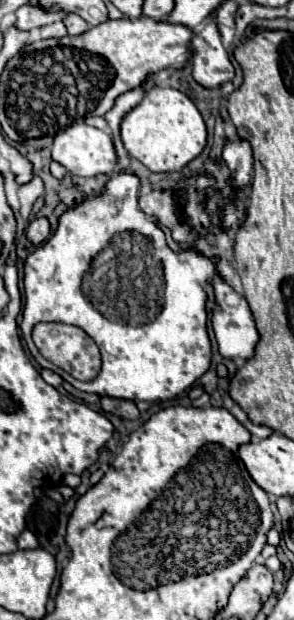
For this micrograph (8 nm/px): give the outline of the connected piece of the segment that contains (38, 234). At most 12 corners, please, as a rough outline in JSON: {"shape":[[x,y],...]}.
{"shape":[[47,218],[31,220],[27,240],[35,246],[49,236]]}

